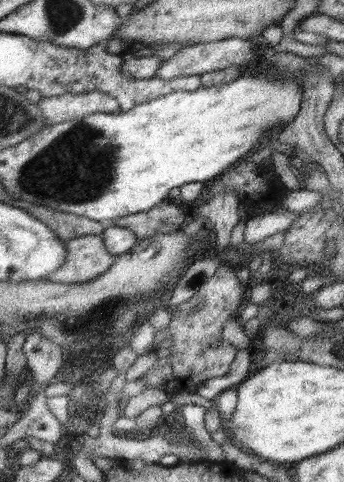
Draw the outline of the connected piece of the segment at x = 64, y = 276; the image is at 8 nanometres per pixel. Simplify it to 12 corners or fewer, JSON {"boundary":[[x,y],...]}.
{"boundary":[[102,236],[64,240],[61,265],[44,280],[85,284],[115,261]]}

